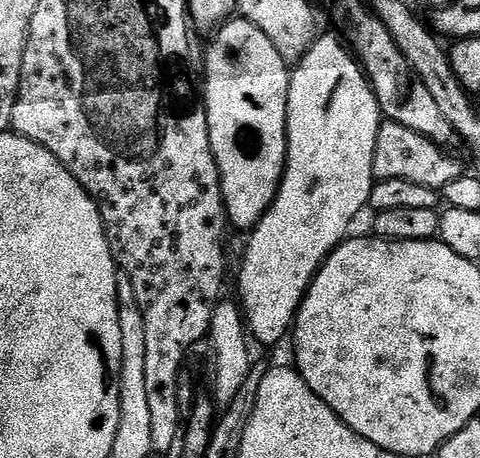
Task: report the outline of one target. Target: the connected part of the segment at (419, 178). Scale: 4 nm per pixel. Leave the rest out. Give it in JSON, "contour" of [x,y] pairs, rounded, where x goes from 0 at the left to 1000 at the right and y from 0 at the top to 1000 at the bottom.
{"contour":[[[796,266],[785,301],[785,334],[777,345],[777,380],[788,393],[838,391],[865,404],[917,419],[940,395],[958,391],[965,380],[960,356],[944,338],[933,338],[929,323],[902,312],[890,299],[865,290],[829,269]]]}

